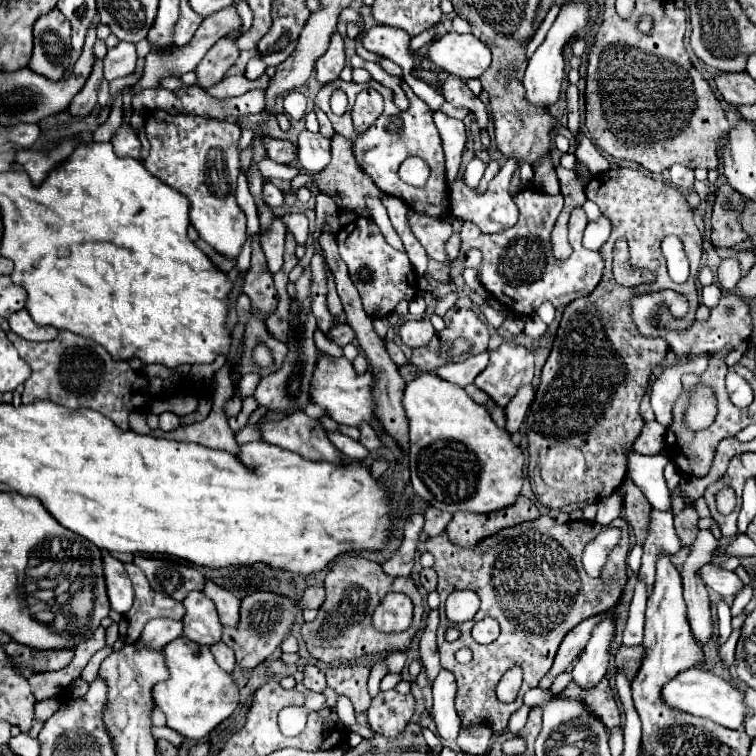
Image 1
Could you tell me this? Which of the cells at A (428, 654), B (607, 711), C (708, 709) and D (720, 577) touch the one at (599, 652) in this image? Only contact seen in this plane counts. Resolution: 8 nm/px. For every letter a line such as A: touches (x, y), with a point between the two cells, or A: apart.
A: apart
B: touches (588, 688)
C: apart
D: apart

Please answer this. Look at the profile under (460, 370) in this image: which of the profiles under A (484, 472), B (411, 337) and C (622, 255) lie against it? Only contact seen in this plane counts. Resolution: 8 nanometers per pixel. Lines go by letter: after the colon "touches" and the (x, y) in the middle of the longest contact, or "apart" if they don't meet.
A: touches (449, 381)
B: apart
C: apart

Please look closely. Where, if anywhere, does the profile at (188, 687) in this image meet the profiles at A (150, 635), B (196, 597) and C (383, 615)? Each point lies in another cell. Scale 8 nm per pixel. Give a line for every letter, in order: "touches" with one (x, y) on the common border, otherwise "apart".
A: touches (171, 640)
B: touches (194, 642)
C: apart

